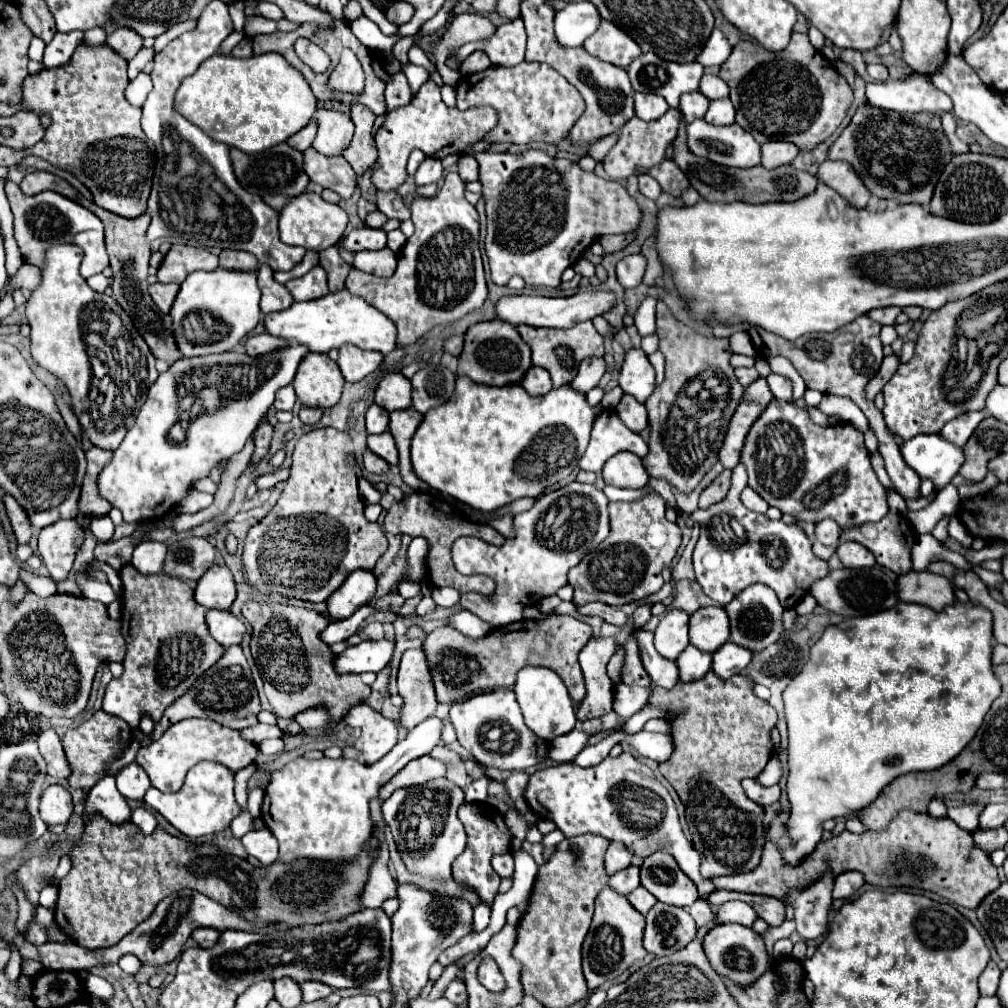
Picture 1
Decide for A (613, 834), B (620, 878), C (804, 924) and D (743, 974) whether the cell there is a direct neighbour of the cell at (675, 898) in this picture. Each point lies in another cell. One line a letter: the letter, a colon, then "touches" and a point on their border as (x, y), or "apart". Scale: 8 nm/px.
A: touches (678, 866)
B: touches (639, 876)
C: apart
D: apart

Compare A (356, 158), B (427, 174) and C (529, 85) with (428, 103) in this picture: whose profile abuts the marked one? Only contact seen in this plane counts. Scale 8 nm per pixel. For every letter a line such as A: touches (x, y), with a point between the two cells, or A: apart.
A: touches (376, 149)
B: touches (434, 157)
C: touches (483, 106)

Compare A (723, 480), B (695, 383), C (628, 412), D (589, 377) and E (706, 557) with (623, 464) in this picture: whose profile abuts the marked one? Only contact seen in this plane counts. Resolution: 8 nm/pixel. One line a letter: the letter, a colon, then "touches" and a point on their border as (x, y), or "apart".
A: apart
B: touches (645, 468)
C: apart
D: apart
E: apart

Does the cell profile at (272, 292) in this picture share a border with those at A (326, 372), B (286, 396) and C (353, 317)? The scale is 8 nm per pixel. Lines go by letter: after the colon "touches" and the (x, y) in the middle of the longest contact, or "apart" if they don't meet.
A: apart
B: apart
C: touches (280, 310)

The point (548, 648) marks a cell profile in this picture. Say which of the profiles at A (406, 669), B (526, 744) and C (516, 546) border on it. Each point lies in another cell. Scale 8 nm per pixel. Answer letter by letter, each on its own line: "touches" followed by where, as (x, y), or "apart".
A: touches (430, 674)
B: touches (482, 692)
C: touches (502, 627)

